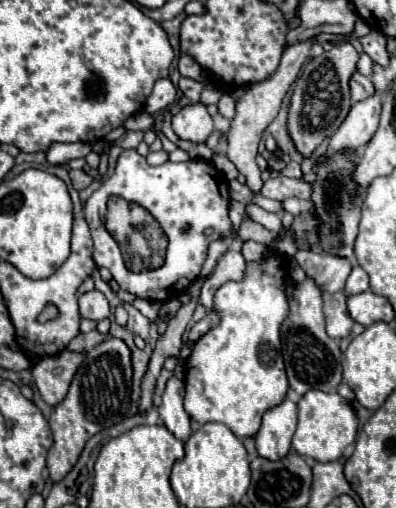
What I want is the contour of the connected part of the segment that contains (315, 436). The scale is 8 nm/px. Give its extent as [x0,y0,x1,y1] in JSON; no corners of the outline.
[292,389,358,463]

